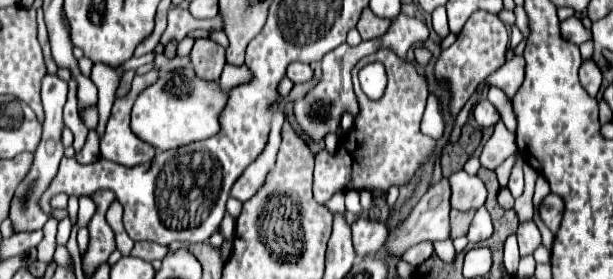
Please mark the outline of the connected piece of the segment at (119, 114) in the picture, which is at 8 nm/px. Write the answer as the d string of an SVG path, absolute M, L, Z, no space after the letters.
M149 70L143 76L135 76L129 96L125 96L125 100L115 100L111 116L105 126L105 133L100 140L101 158L113 160L123 166L137 166L155 156L153 146L145 144L143 140L137 140L137 136L131 134L129 112L131 112L133 100L137 98L137 92L141 92L141 88L147 88L149 84L153 84L153 80L157 80L157 78L159 78L157 70Z

